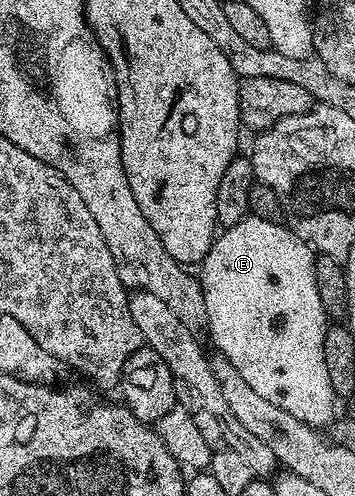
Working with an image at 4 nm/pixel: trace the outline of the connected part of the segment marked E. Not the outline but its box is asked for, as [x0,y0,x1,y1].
[199,217,335,429]

